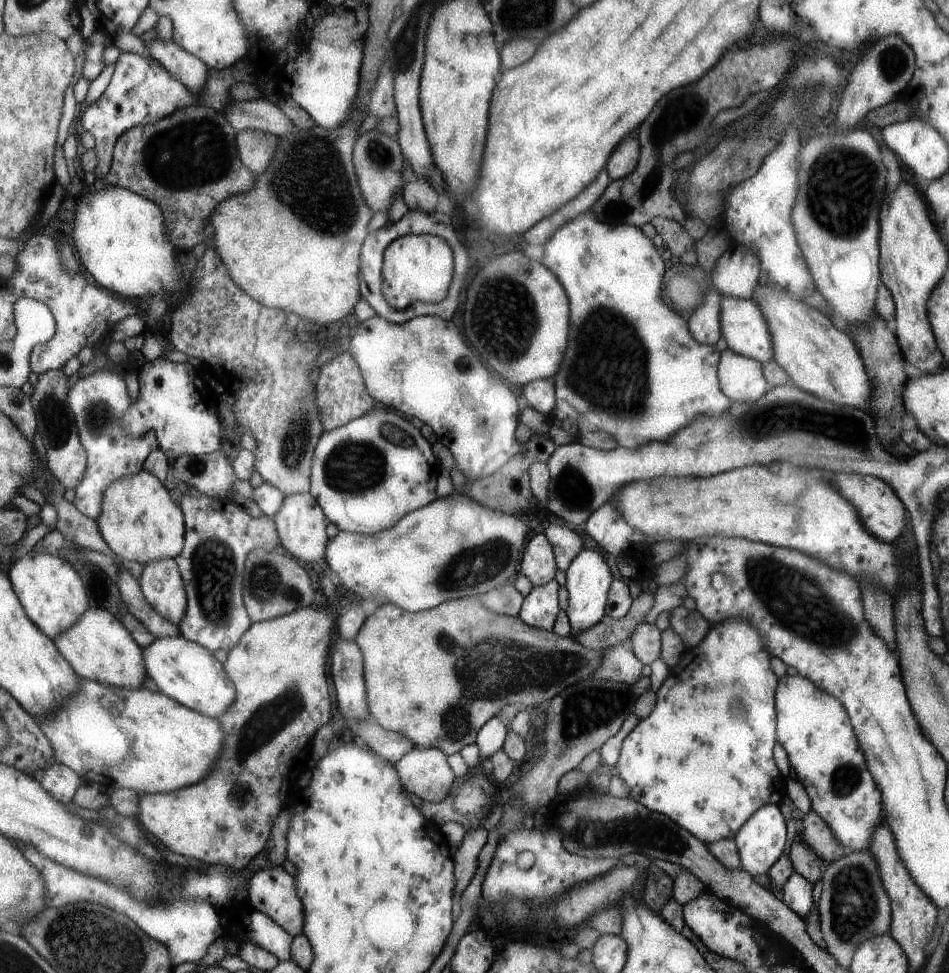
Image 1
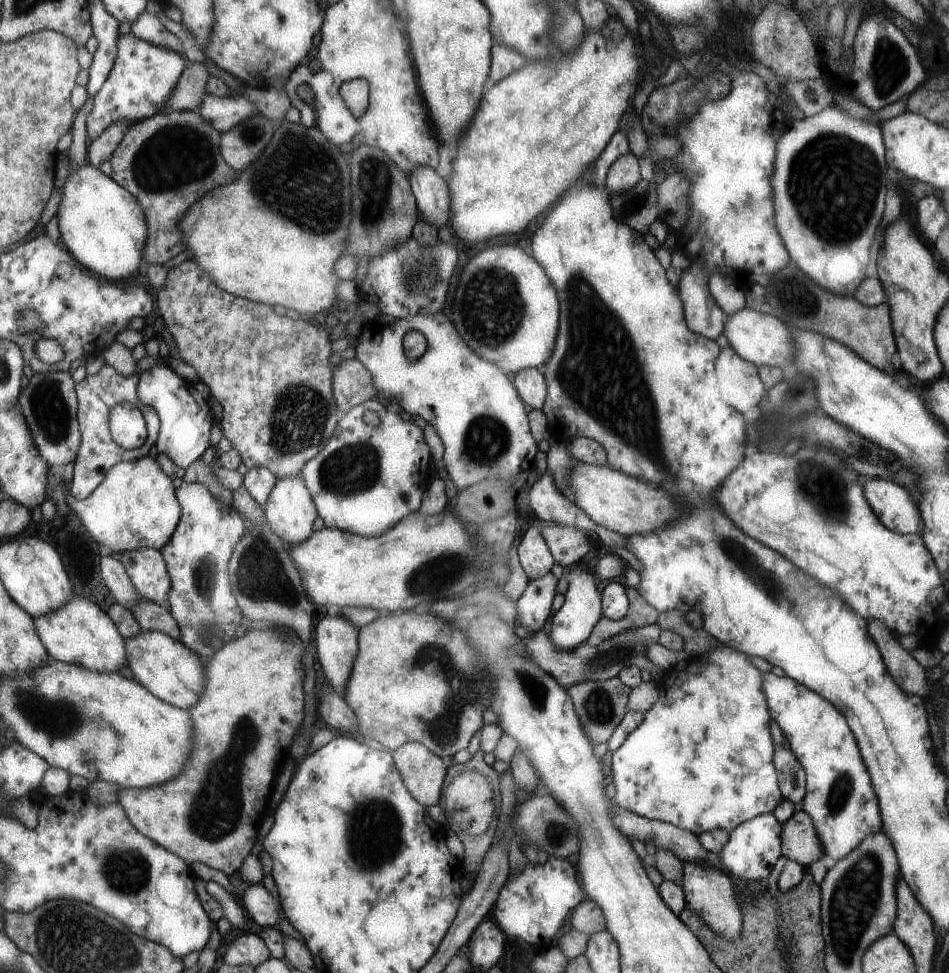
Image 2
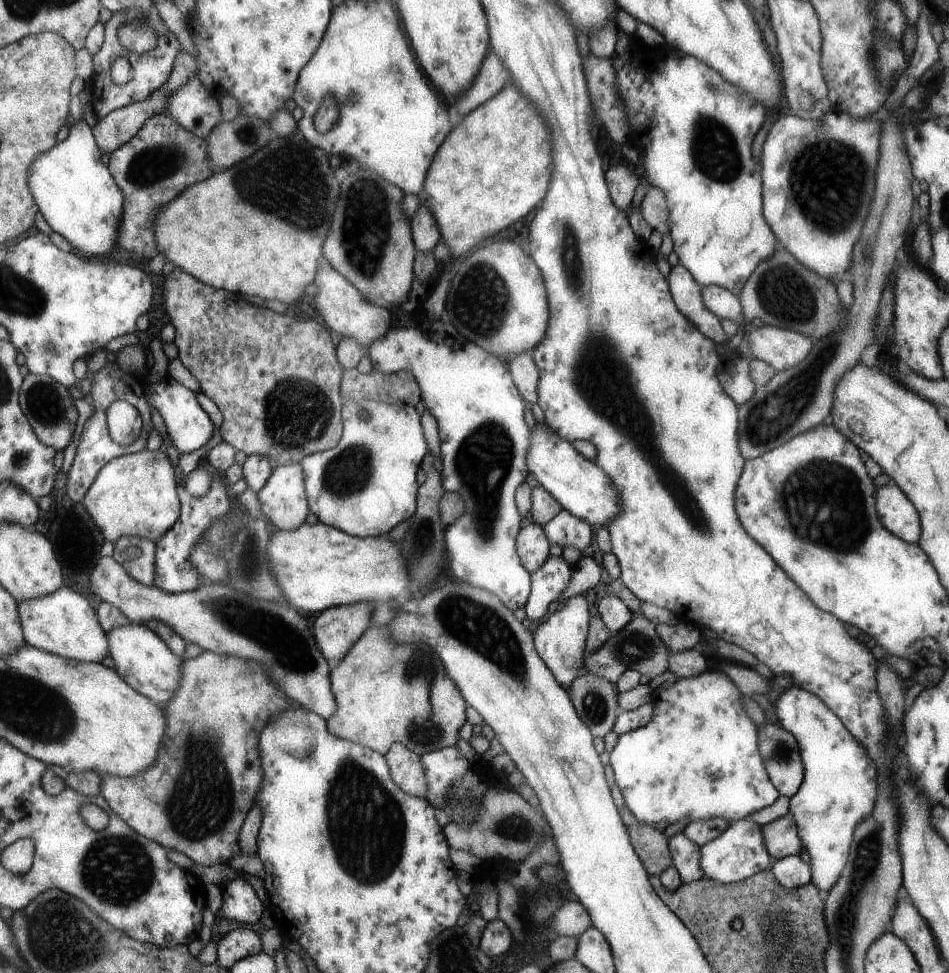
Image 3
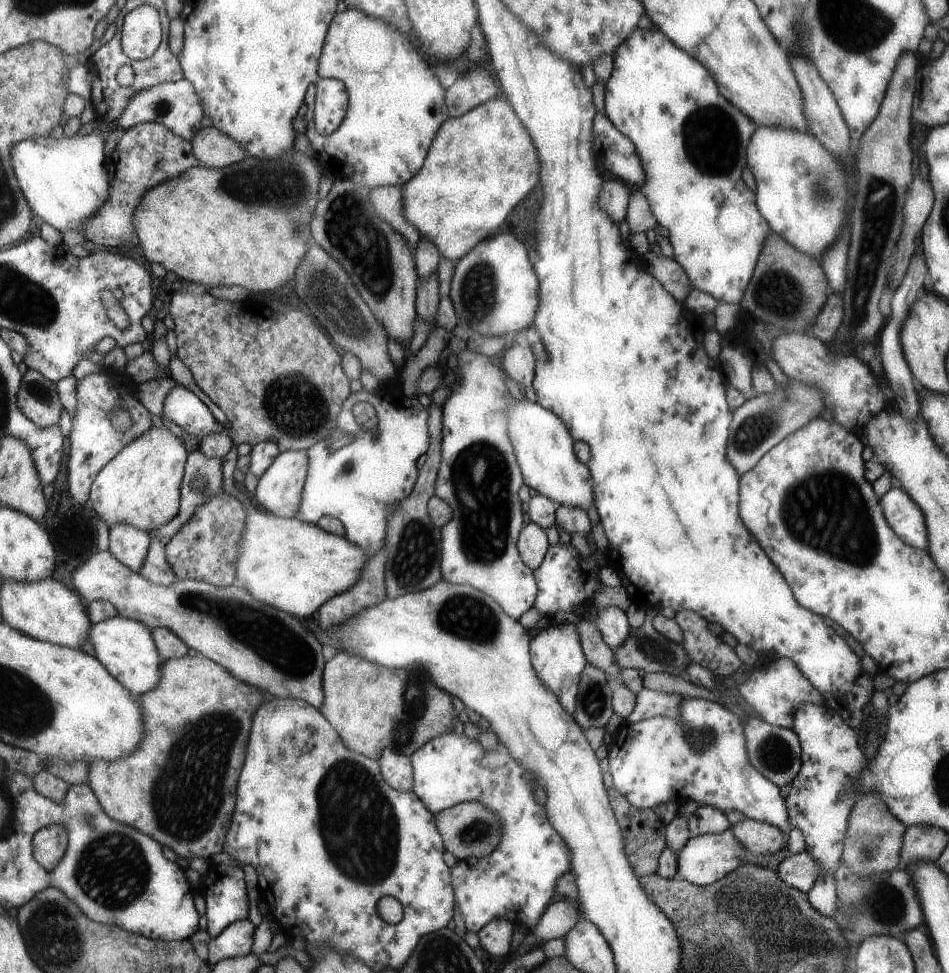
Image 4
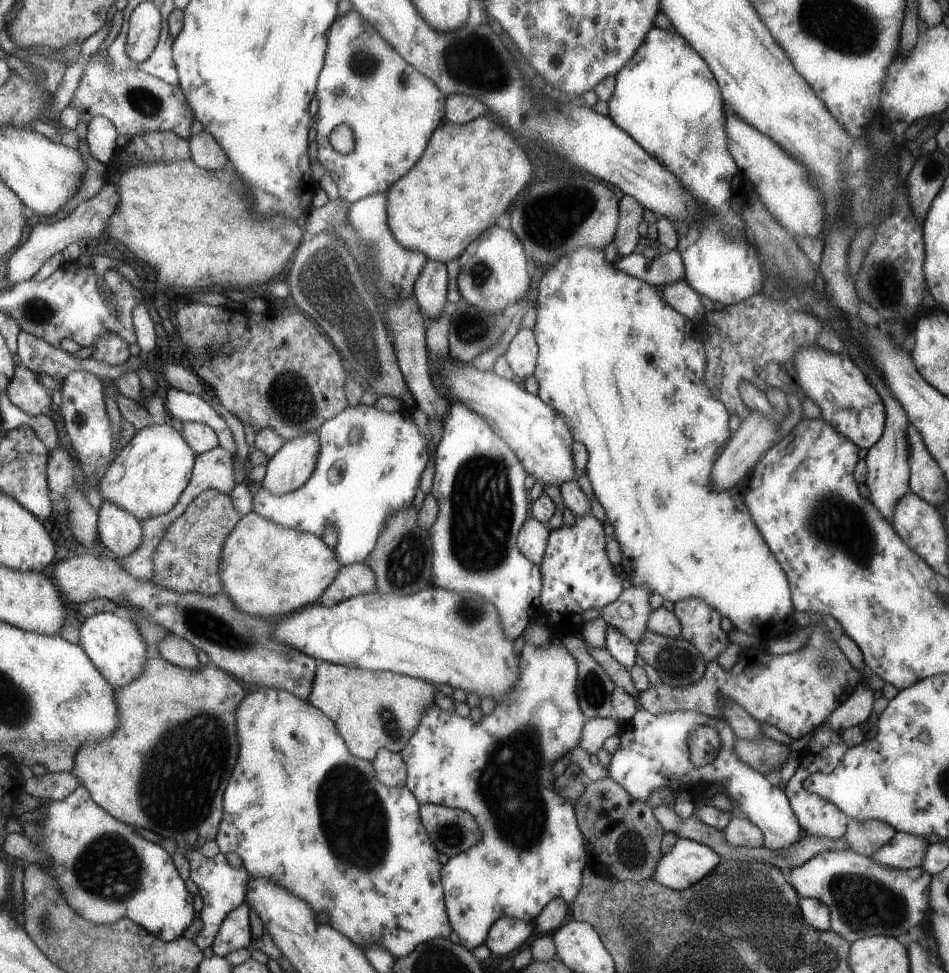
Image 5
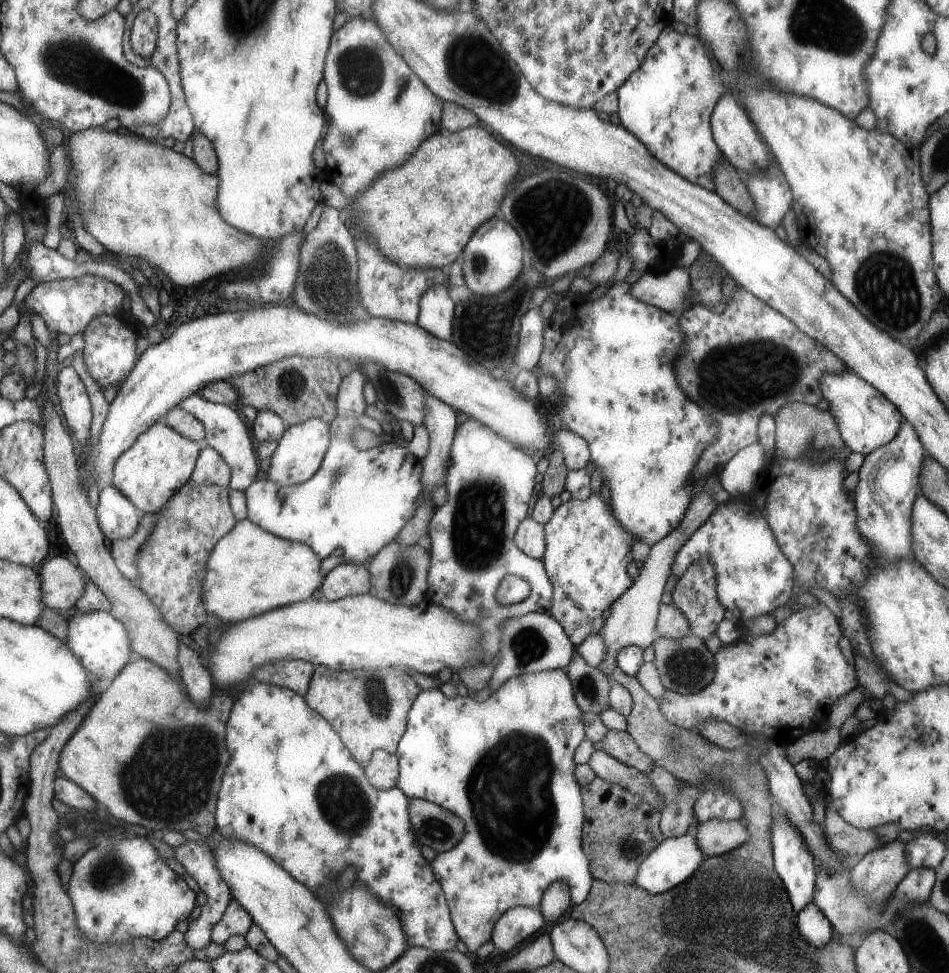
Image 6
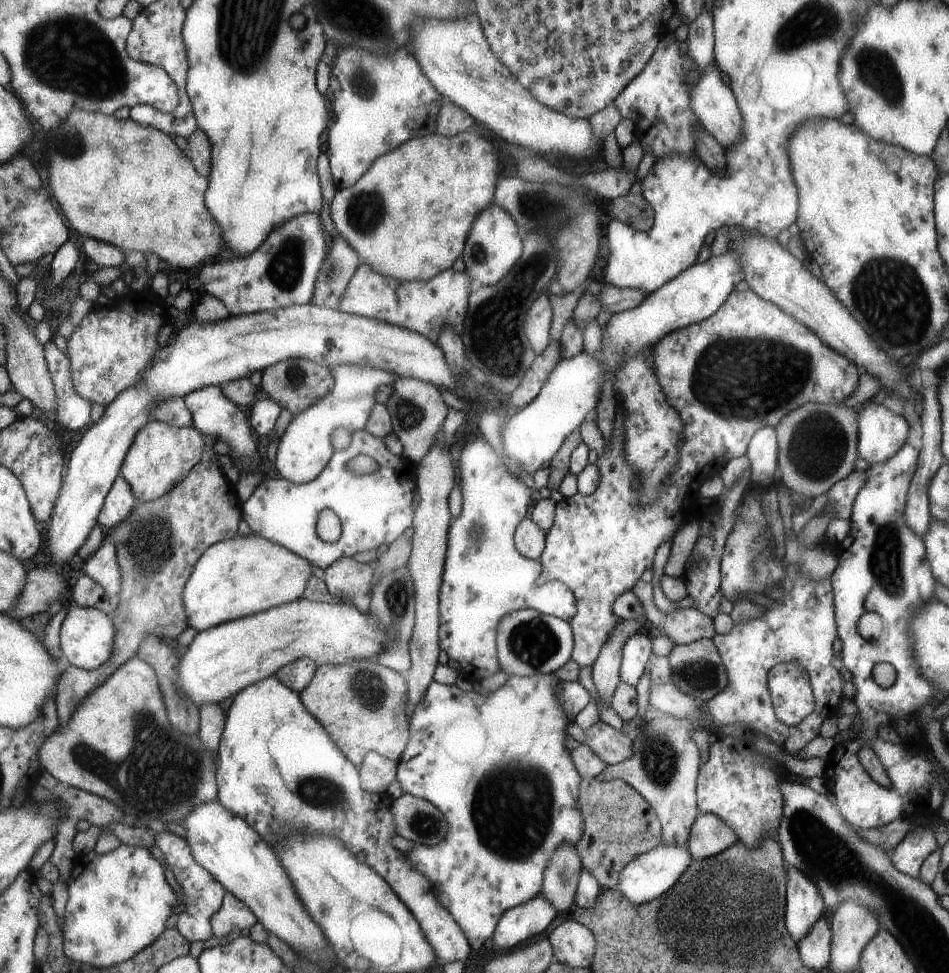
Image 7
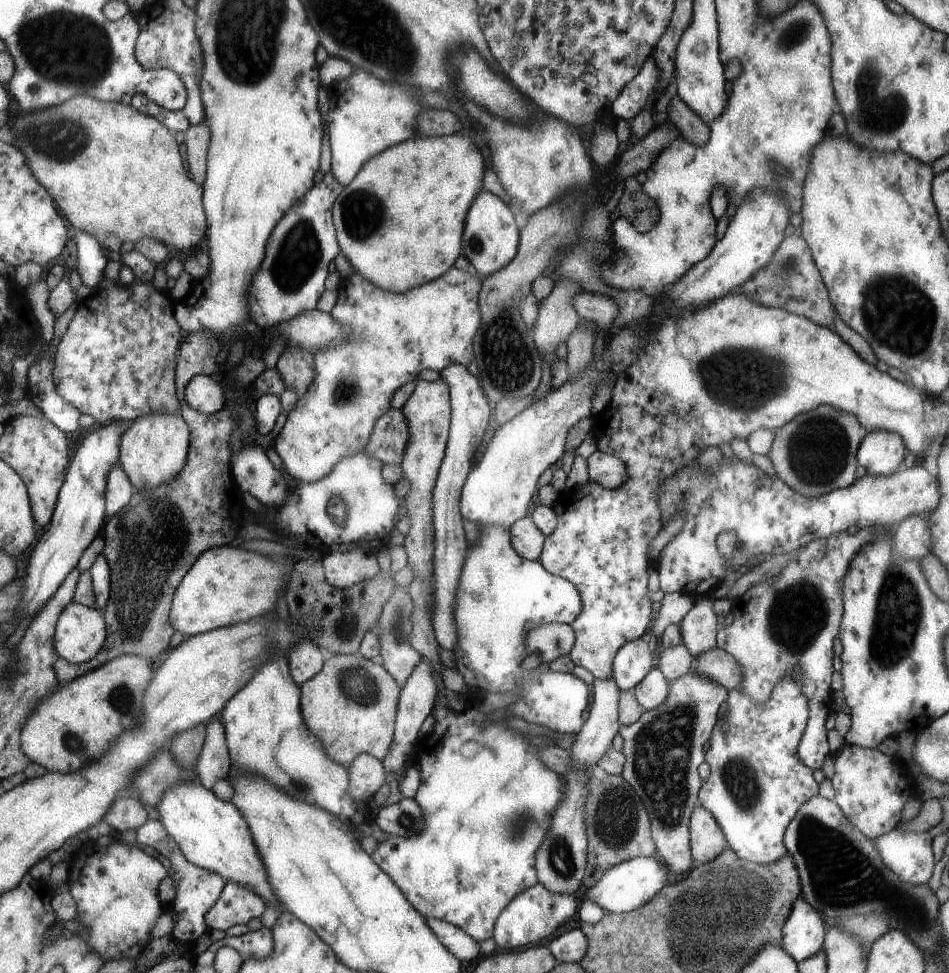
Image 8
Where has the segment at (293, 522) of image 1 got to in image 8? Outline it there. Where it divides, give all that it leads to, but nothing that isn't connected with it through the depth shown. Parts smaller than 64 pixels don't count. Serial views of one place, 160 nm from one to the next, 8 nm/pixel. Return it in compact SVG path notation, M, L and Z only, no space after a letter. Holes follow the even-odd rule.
M451 268L451 272L439 279L405 294L383 290L356 270L349 278L341 280L337 287L338 302L332 314L339 324L349 328L351 336L343 344L337 344L337 348L315 354L314 384L288 413L286 423L273 443L285 470L301 483L323 480L343 458L366 450L378 420L392 409L391 398L395 390L407 382L419 382L425 369L441 373L451 364L467 366L475 360L474 338L483 324L482 286L483 280L477 278L476 271L462 272L459 268Z

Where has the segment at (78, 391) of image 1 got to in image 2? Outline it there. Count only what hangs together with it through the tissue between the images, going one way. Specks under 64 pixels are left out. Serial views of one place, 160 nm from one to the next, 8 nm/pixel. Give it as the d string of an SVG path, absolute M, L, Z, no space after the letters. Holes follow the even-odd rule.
M105 365L94 376L86 376L82 382L76 384L78 395L78 418L82 429L82 444L79 455L75 461L74 477L69 484L69 492L79 501L86 500L106 480L108 473L123 462L131 463L147 457L153 446L159 445L162 421L151 406L145 405L139 397L138 386L140 385L140 372L132 376L120 374L113 366ZM121 402L129 402L138 407L142 412L148 429L148 437L145 443L136 450L125 450L122 445L117 444L109 430L109 414L111 408Z

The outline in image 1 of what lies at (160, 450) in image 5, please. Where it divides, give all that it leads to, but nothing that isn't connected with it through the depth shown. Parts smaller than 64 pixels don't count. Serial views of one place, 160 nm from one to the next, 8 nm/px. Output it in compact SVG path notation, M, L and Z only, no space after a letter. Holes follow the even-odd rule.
M145 470L116 480L106 490L101 516L97 519L101 534L113 552L141 566L161 559L175 559L186 543L186 516L171 498L165 484Z

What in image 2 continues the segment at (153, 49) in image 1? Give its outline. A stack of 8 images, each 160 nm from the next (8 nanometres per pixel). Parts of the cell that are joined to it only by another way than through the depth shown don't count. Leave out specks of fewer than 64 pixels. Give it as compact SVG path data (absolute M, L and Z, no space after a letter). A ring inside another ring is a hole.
M148 11L143 12L143 15L133 22L133 34L147 40L147 42L153 42L153 44L163 46L163 48L171 48L171 50L181 52L184 55L185 46L183 46L181 38L177 38L175 34L169 32L159 17L159 14L151 14Z

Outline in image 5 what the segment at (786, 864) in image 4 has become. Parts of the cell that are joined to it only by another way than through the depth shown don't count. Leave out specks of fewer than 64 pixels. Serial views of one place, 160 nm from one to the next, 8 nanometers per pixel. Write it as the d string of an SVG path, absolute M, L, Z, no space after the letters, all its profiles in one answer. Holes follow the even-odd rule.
M851 850L821 852L807 860L801 866L786 871L787 880L794 886L799 897L811 897L825 904L830 910L830 930L843 940L853 943L855 940L884 935L897 937L907 933L912 927L918 927L923 914L928 909L930 881L932 876L920 867L908 870L891 870L875 864L869 857L856 854Z

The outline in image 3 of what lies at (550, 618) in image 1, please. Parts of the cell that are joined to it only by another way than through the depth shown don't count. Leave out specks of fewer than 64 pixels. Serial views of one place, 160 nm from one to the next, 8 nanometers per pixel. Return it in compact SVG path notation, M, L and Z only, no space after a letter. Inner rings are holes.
M551 556L543 566L532 574L532 591L524 610L529 619L541 620L550 602L566 588L570 576L573 574L572 567L567 566L565 560Z

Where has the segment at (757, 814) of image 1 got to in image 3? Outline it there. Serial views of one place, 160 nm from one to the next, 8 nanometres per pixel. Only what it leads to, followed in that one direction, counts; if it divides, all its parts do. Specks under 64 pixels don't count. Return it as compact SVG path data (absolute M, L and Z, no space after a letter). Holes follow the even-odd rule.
M741 819L730 823L721 835L701 845L699 866L702 868L703 878L731 884L752 877L756 872L769 870L772 856L766 851L760 826L755 821Z

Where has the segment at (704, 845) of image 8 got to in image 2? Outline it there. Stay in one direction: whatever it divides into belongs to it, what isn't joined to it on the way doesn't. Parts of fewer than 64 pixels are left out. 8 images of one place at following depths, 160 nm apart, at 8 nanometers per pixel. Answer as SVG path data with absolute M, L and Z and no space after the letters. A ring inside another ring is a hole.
M796 811L782 825L782 856L803 866L820 860L822 844L813 822L805 812Z

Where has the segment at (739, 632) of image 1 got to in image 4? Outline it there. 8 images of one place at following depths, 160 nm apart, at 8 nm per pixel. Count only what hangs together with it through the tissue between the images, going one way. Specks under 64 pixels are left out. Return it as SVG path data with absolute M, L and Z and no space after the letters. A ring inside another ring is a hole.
M684 697L680 712L681 716L678 719L657 715L637 723L623 722L621 724L611 743L606 746L608 772L612 776L611 780L615 790L621 793L629 804L641 810L651 809L653 806L667 801L680 805L691 799L698 805L719 809L723 814L739 811L745 815L745 819L775 825L784 836L787 836L790 826L786 804L779 794L780 788L769 782L750 763L750 759L746 755L743 721L722 703L700 698ZM689 728L709 730L711 732L709 742L703 746L691 746L687 740Z

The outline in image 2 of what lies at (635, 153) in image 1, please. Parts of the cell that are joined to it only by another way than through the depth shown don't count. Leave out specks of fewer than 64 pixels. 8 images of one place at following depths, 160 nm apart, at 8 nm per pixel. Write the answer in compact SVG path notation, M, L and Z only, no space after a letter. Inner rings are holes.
M629 151L619 156L608 168L605 178L605 189L609 193L621 194L633 188L639 182L637 158Z

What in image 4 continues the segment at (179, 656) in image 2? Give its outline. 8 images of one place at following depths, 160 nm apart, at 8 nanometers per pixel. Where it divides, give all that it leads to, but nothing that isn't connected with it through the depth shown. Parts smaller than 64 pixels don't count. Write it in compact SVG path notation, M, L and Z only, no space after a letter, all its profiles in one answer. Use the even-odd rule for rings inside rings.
M119 614L106 621L92 624L90 642L93 643L95 656L135 696L143 696L146 692L159 686L165 660L155 642L154 631L146 624Z

